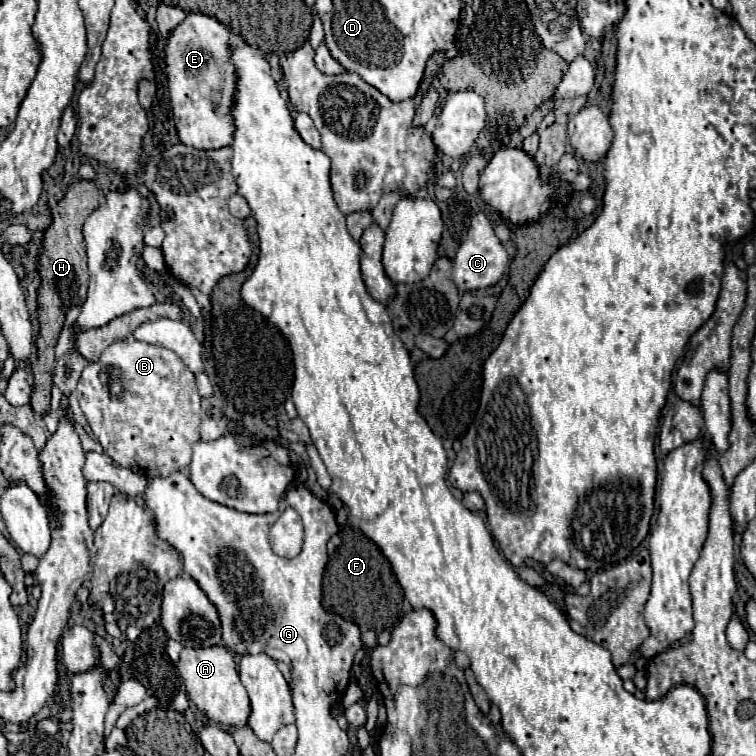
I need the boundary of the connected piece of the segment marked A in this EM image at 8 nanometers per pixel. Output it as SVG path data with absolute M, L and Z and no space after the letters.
M217 645L211 649L183 649L181 659L177 663L177 671L187 687L187 697L197 705L197 709L217 725L233 725L233 727L245 727L251 705L247 697L247 689L239 681L239 673L235 667L233 655Z

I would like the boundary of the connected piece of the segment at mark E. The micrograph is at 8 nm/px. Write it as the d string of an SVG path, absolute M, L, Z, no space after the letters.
M191 13L187 19L171 31L171 37L165 43L165 63L167 63L167 79L171 93L171 107L175 115L175 125L179 139L195 149L221 149L229 147L233 141L233 125L231 125L231 105L235 91L235 69L227 61L227 41L231 33L213 17L203 13Z

